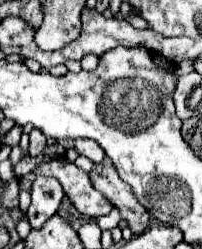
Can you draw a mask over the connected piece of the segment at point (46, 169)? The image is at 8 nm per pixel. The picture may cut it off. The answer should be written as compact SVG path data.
M57 157L49 163L41 163L33 173L21 177L21 187L31 189L31 183L37 175L47 175L47 177L57 177L59 183L65 189L65 195L73 201L73 205L79 209L79 213L95 219L101 215L107 215L113 205L99 193L89 179L89 173L81 171L75 163L67 161L67 157Z

